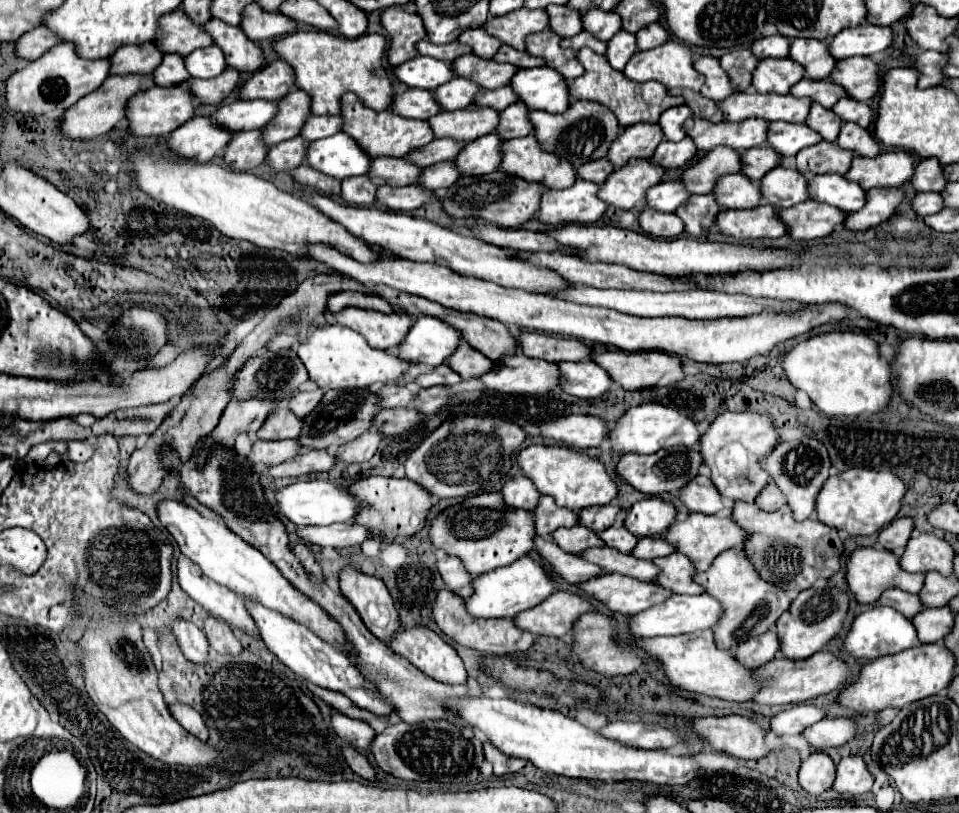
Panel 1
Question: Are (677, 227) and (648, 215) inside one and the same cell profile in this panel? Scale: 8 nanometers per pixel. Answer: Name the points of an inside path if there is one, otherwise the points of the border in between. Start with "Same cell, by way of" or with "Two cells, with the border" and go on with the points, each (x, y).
Same cell, by way of (669, 223), (651, 222)

